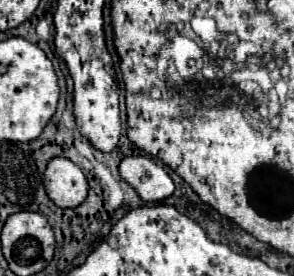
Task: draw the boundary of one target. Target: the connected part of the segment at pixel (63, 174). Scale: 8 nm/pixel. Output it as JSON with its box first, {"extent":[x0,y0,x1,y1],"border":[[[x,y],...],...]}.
{"extent":[44,158,88,208],"border":[[[52,158],[44,172],[44,188],[60,208],[76,208],[86,200],[88,182],[82,170],[68,158]]]}

